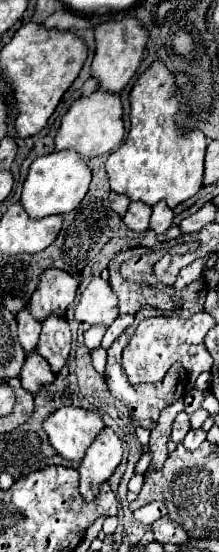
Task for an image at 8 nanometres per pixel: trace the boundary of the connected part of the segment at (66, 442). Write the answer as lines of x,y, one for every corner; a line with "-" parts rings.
62,407
56,415
44,421
44,431
50,437
50,445
68,461
80,463
92,441
104,431
104,421
94,411
80,407

